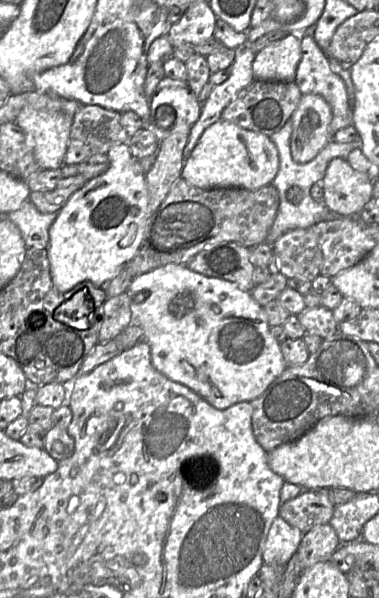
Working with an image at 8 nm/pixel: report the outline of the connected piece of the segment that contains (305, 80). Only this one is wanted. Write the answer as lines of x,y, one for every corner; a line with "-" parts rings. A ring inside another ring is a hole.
305,35
301,39
302,56
297,66
294,82
302,95
316,94
322,96
330,105
333,118
330,124
332,135
341,128
352,125
353,112
349,105
348,93
343,79
331,70
329,60
314,38

